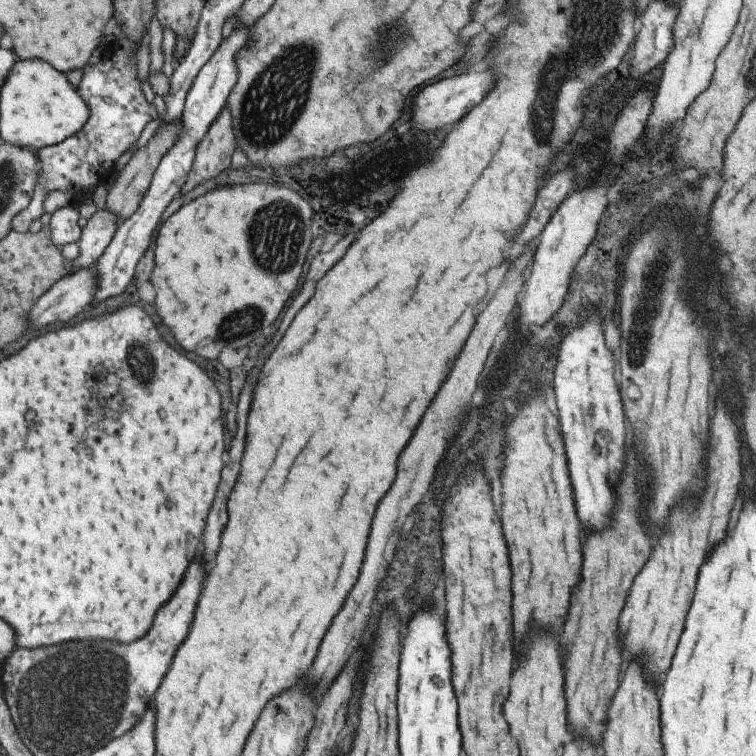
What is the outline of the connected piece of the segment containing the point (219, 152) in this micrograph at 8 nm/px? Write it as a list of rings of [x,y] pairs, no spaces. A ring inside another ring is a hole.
[[[223,108],[211,122],[199,144],[191,162],[189,174],[178,194],[187,194],[194,186],[217,176],[229,166],[229,158],[235,150],[235,138],[231,132],[231,116]]]

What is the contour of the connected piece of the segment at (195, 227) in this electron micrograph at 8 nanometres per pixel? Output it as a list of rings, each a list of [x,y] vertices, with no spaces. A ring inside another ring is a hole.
[[[243,184],[198,195],[182,204],[157,230],[153,272],[149,276],[155,290],[153,308],[159,320],[173,328],[181,346],[205,360],[217,358],[221,348],[239,350],[271,326],[287,298],[297,288],[295,280],[299,280],[299,274],[303,272],[303,260],[309,244],[311,208],[303,202],[303,198],[283,186]]]

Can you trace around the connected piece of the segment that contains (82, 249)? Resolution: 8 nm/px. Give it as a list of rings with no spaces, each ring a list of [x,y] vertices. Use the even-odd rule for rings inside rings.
[[[106,207],[96,210],[81,229],[79,240],[76,242],[79,254],[71,261],[70,272],[93,266],[111,242],[117,227],[117,218],[114,218]]]

